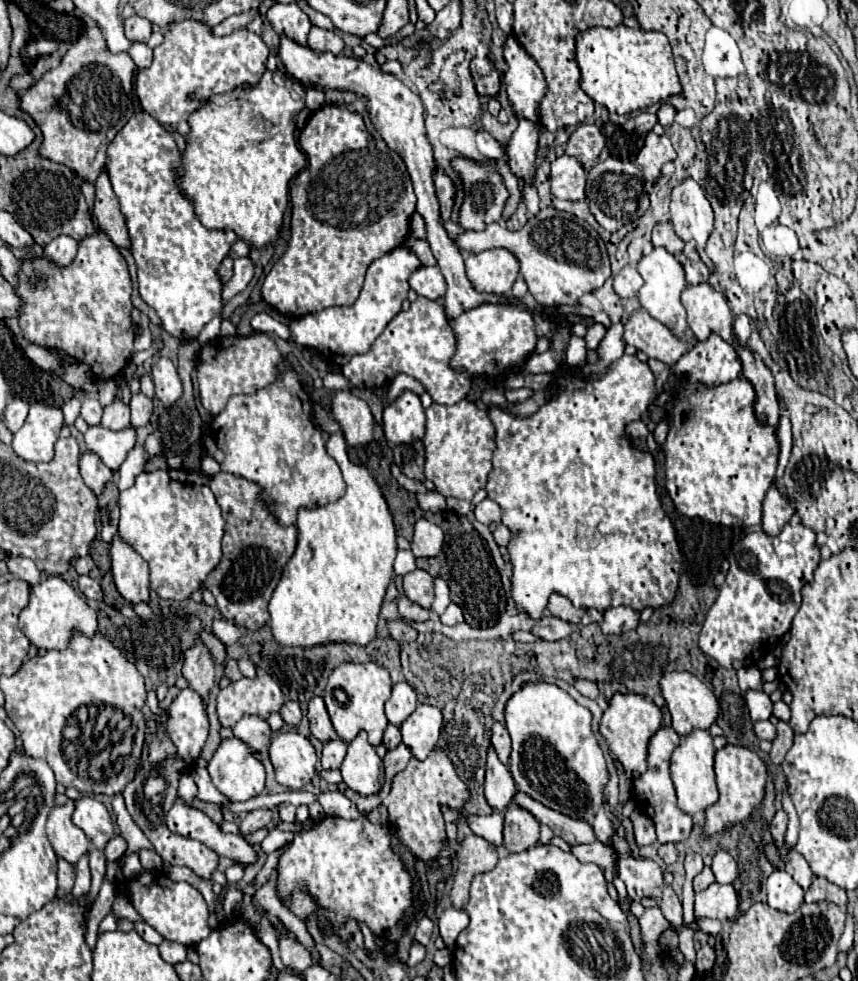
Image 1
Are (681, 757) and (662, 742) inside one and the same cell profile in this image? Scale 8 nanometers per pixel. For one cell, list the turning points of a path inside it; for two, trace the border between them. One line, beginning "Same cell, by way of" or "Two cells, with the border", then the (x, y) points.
Two cells, with the border (681, 737), (680, 744), (672, 752), (669, 769), (676, 791), (678, 808), (687, 815), (693, 816)

